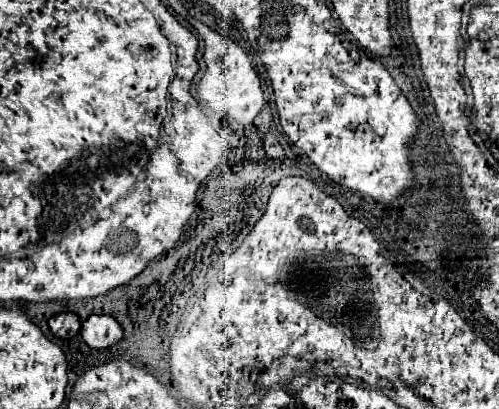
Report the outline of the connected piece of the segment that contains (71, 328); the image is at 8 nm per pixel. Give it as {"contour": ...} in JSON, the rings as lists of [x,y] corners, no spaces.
{"contour":[[[61,312],[61,314],[55,314],[49,320],[49,328],[51,328],[53,336],[69,340],[69,338],[73,338],[79,332],[81,322],[79,322],[77,314],[73,314],[73,312]]]}

